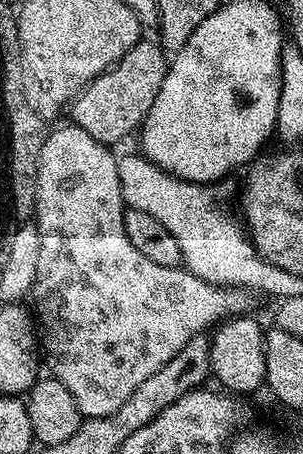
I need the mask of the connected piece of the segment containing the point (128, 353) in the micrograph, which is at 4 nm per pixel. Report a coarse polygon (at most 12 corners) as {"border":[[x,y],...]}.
{"border":[[117,154],[38,163],[30,301],[85,418],[114,415],[253,294],[150,263]]}

